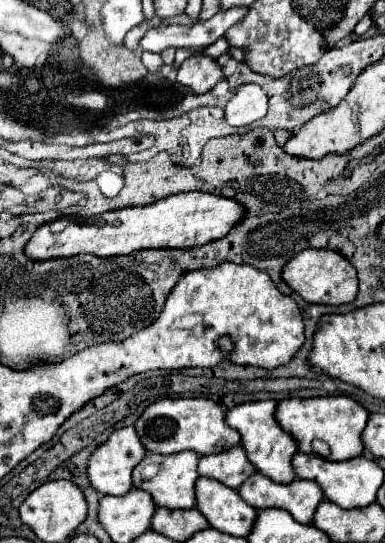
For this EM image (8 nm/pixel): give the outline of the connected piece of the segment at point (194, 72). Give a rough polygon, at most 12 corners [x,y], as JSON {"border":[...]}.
{"border":[[193,54],[177,70],[177,82],[195,94],[223,80],[223,68],[207,54]]}

